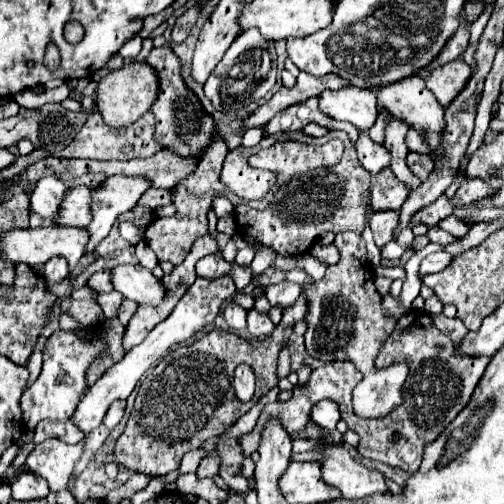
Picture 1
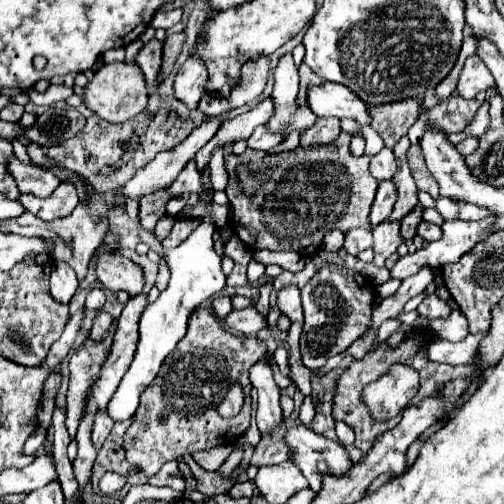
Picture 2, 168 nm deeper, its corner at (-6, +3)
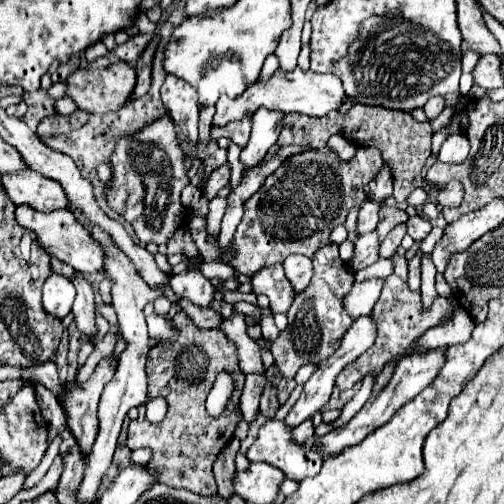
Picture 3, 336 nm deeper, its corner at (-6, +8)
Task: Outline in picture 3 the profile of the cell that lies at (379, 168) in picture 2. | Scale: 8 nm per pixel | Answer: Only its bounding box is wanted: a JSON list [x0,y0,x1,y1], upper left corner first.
[368,164,392,202]

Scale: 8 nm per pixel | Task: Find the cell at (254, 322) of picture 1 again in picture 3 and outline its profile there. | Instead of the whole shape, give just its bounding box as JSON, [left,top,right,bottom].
[180,300,222,328]

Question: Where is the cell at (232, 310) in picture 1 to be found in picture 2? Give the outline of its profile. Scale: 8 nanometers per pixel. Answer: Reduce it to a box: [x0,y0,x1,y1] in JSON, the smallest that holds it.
[212,297,232,319]

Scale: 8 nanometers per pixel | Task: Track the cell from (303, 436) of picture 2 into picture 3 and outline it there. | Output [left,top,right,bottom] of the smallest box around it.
[246,420,324,482]

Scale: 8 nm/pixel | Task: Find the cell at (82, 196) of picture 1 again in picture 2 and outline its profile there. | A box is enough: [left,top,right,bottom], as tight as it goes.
[18,183,78,221]

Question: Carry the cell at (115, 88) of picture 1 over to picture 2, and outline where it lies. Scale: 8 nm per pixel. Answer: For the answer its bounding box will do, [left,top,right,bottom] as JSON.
[84,63,148,123]

